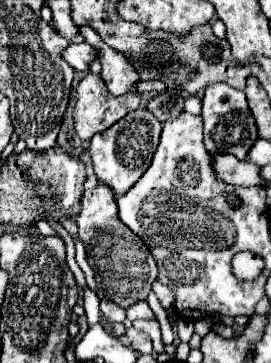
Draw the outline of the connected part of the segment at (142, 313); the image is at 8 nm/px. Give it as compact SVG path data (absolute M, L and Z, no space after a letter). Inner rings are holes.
M138 301L134 303L132 307L128 307L128 319L134 321L134 319L154 319L154 311L148 307L146 301Z

